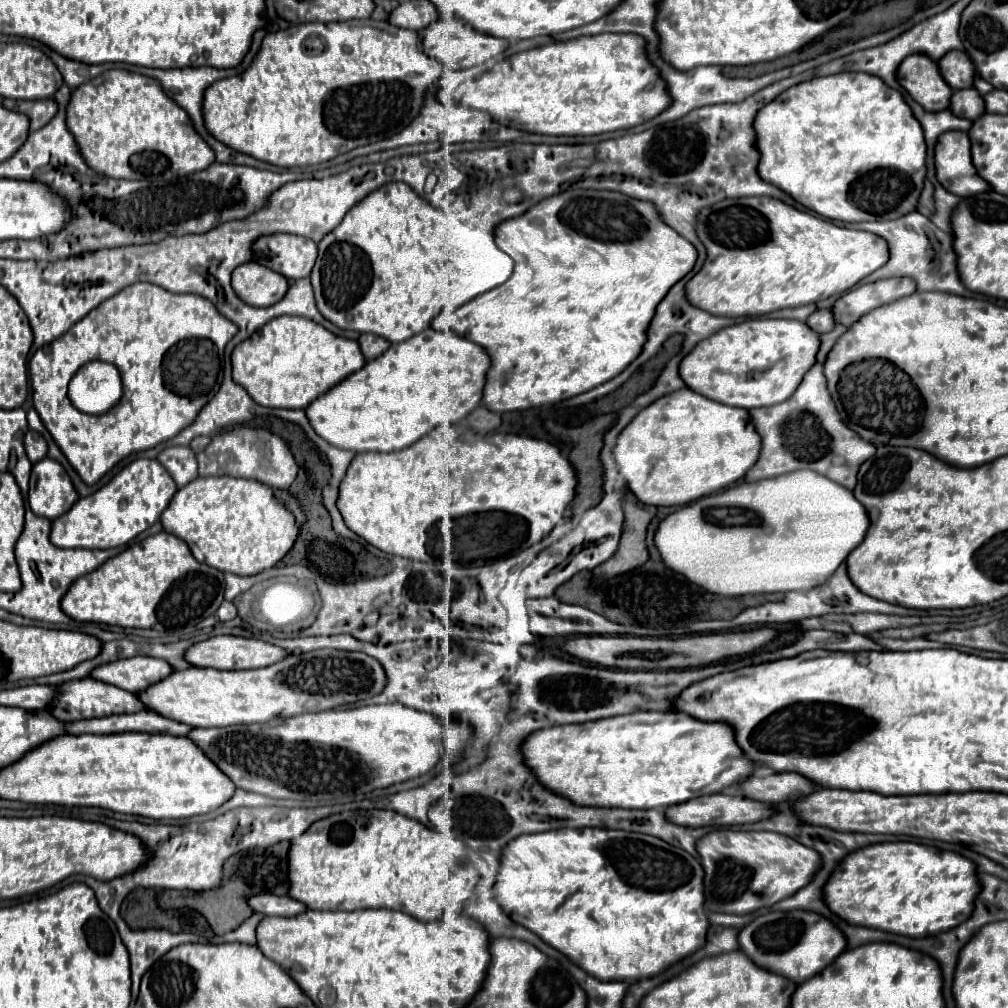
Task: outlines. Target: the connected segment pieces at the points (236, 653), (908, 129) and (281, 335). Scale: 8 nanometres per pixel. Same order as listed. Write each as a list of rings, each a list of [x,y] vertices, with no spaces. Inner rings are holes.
[[[214,636],[208,638],[204,642],[196,642],[192,644],[186,652],[184,652],[184,660],[190,666],[196,668],[216,668],[216,670],[248,670],[248,668],[262,668],[262,666],[270,666],[276,660],[282,660],[288,652],[262,642],[258,638],[242,638],[242,636]]]
[[[842,72],[788,88],[756,114],[756,146],[760,148],[760,178],[788,192],[804,208],[830,220],[864,222],[900,218],[916,210],[926,178],[926,144],[920,122],[902,94],[872,74]]]
[[[278,316],[232,352],[232,378],[266,408],[306,408],[334,384],[364,366],[356,340],[340,338],[324,326],[298,316]]]

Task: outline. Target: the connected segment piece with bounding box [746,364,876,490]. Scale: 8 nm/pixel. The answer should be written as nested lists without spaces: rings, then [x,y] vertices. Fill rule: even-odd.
[[[814,364],[808,370],[796,392],[784,404],[774,404],[768,408],[750,408],[750,418],[762,438],[762,450],[758,462],[746,474],[748,482],[806,468],[820,472],[830,480],[854,490],[858,468],[876,452],[874,444],[862,440],[860,436],[856,436],[856,432],[848,430],[842,424],[827,389],[823,364]]]

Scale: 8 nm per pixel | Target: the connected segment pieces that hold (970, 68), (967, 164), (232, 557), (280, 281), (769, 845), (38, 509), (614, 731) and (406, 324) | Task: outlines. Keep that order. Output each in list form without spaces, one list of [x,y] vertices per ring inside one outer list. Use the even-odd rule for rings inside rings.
[[[952,50],[938,60],[938,66],[940,66],[942,78],[948,82],[948,86],[952,90],[972,88],[972,80],[974,80],[976,70],[974,70],[974,64],[966,52]]]
[[[948,130],[938,136],[934,148],[936,178],[954,196],[974,196],[990,190],[990,186],[976,174],[970,160],[970,138],[966,132]]]
[[[232,476],[192,480],[188,486],[176,490],[176,496],[172,496],[168,508],[160,516],[164,532],[182,538],[198,562],[238,576],[254,576],[280,562],[294,546],[304,520],[306,518],[298,506],[298,500],[288,490],[274,490],[256,480]]]
[[[246,262],[234,268],[232,288],[236,296],[250,306],[272,306],[286,294],[288,282],[270,268]]]
[[[714,830],[708,832],[700,842],[696,842],[696,852],[704,868],[704,910],[706,912],[726,912],[726,914],[750,914],[758,908],[772,906],[802,886],[806,886],[816,870],[820,868],[820,856],[804,848],[800,842],[776,834],[776,832],[734,832],[734,830]]]
[[[50,458],[32,464],[28,504],[36,516],[54,520],[68,512],[78,500],[78,494],[64,468]]]
[[[632,712],[596,722],[552,726],[526,736],[520,752],[524,752],[524,764],[546,788],[568,796],[572,804],[598,808],[666,808],[734,786],[754,770],[742,756],[728,724],[700,722],[682,712]]]
[[[392,182],[392,184],[384,184],[384,188],[378,188],[376,192],[370,192],[364,200],[360,200],[360,204],[354,204],[348,214],[344,216],[344,220],[338,224],[338,228],[334,228],[332,232],[328,232],[320,242],[318,242],[318,258],[316,264],[310,272],[310,280],[312,280],[312,288],[314,288],[314,298],[316,298],[316,306],[320,310],[320,314],[330,320],[332,324],[336,324],[342,330],[356,330],[356,332],[370,332],[376,336],[386,338],[388,342],[402,342],[412,338],[416,332],[422,332],[424,328],[430,326],[430,322],[444,310],[456,310],[458,306],[470,302],[472,298],[476,298],[478,294],[484,294],[496,286],[500,286],[502,282],[506,282],[512,274],[512,258],[508,254],[504,254],[496,244],[494,244],[494,236],[492,230],[482,230],[482,228],[472,228],[462,224],[454,214],[446,214],[440,212],[440,208],[434,208],[432,204],[428,204],[424,198],[416,196],[416,192],[404,184],[404,182]]]

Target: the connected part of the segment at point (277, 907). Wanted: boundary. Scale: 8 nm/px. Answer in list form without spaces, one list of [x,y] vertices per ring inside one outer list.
[[[272,894],[250,896],[248,904],[254,912],[266,914],[266,916],[296,916],[306,910],[304,904],[300,904],[288,896],[272,896]]]

